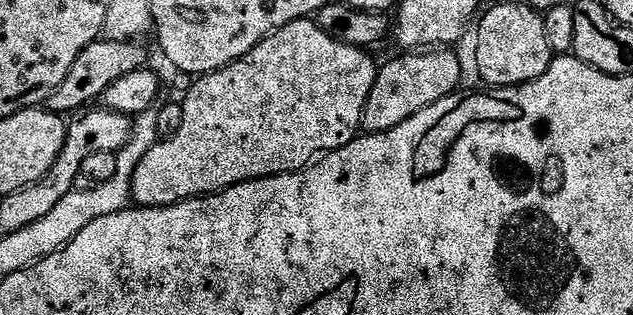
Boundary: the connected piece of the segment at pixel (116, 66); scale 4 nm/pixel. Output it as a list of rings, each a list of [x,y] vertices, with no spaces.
[[[100,38],[94,40],[73,62],[65,82],[51,92],[51,97],[45,101],[46,107],[52,112],[60,114],[78,113],[88,106],[94,105],[109,90],[109,86],[125,74],[130,74],[148,63],[147,48],[139,40],[113,40]]]

